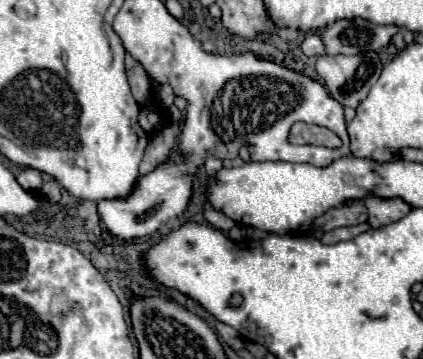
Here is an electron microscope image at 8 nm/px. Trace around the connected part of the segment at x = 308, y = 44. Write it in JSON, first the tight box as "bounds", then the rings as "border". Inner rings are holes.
{"bounds":[302,34,326,56],"border":[[[308,34],[302,42],[302,52],[306,56],[322,56],[326,54],[326,48],[324,48],[324,42],[320,38],[320,34]]]}

